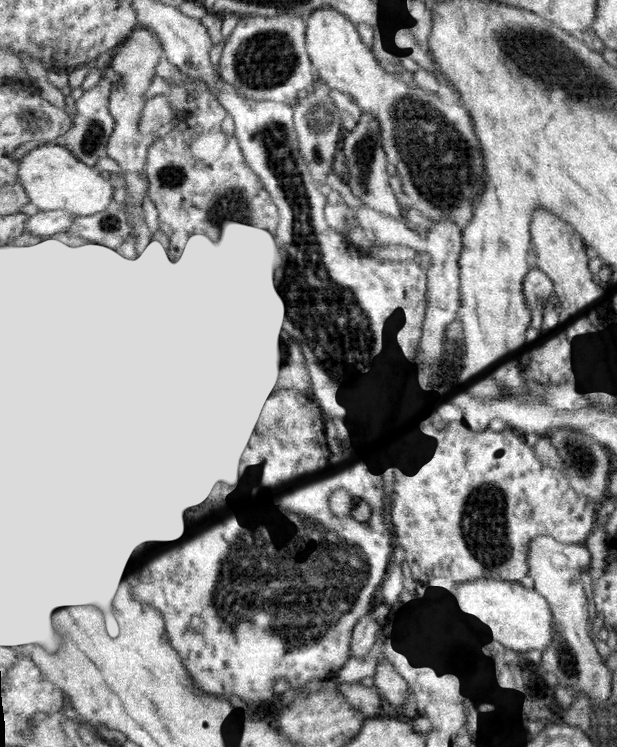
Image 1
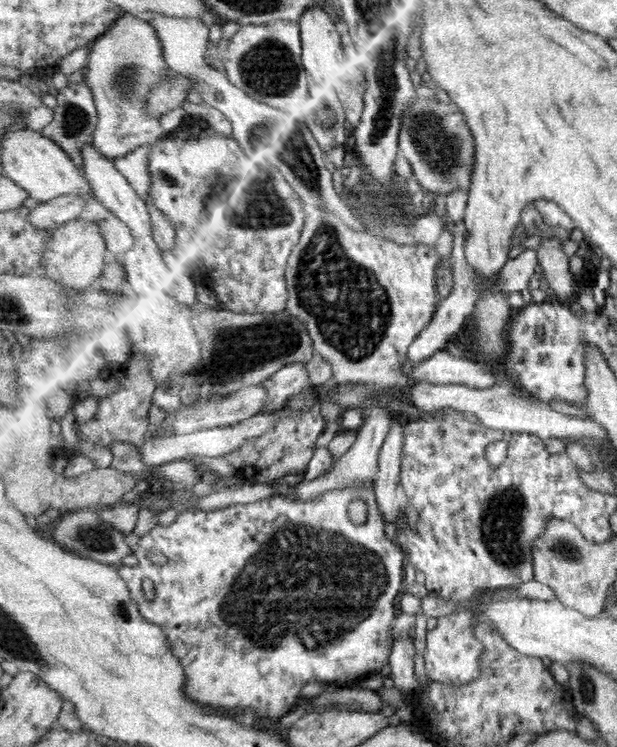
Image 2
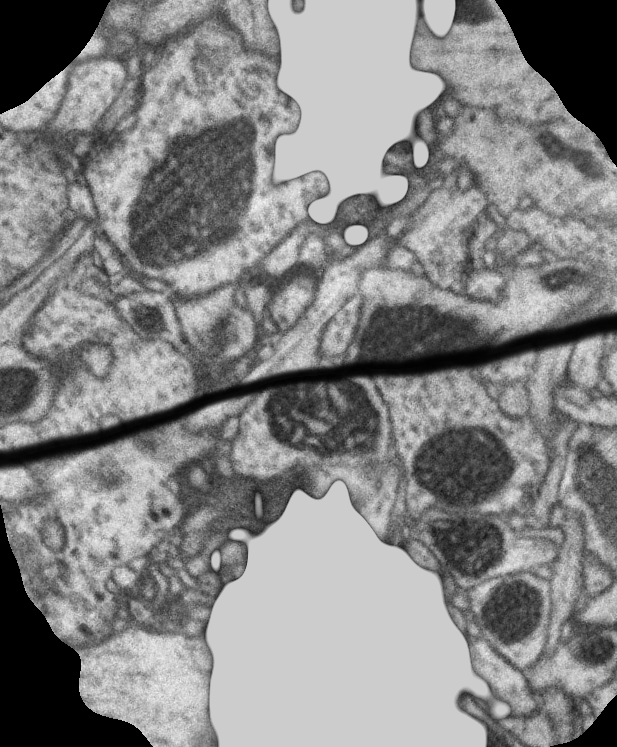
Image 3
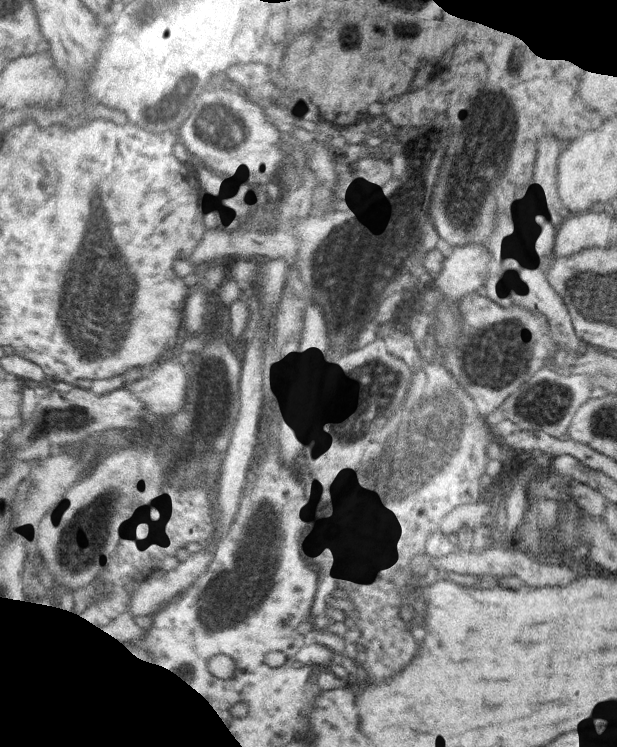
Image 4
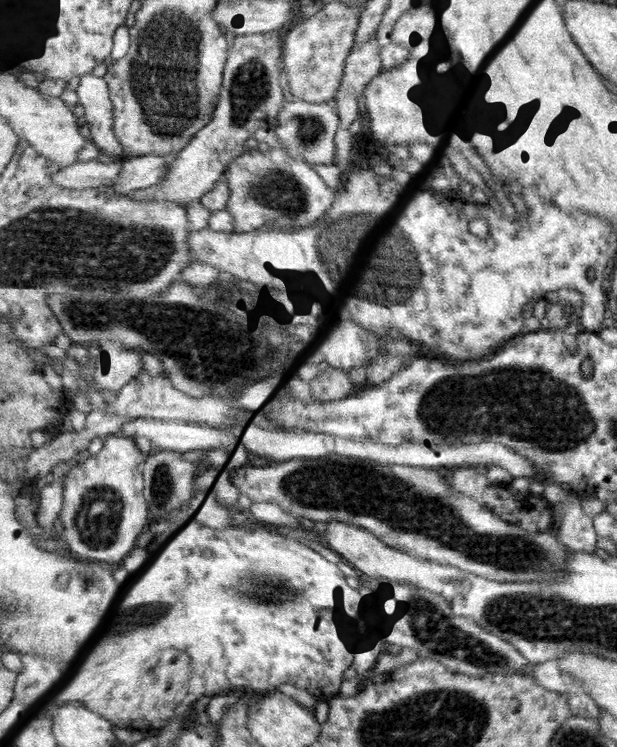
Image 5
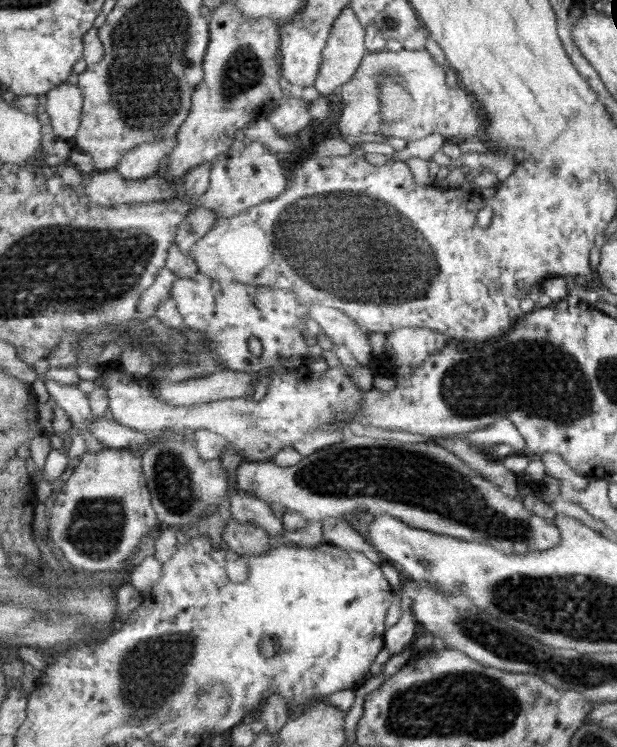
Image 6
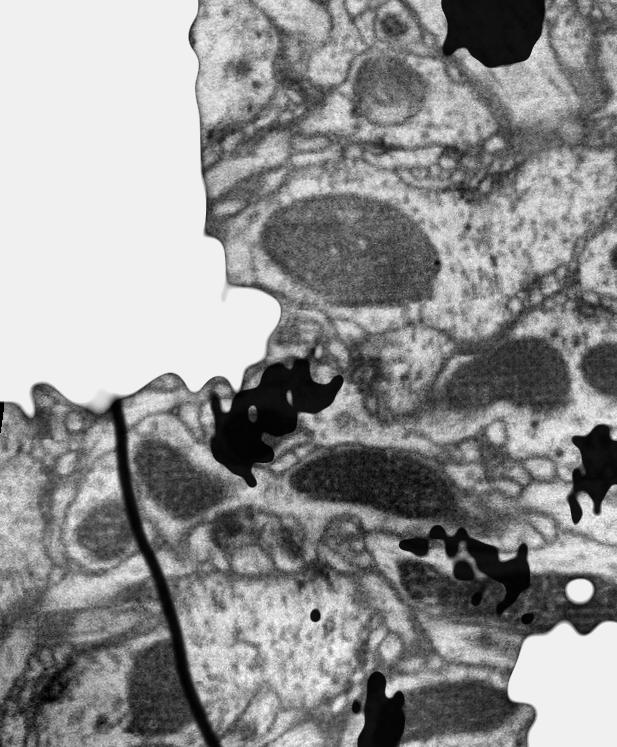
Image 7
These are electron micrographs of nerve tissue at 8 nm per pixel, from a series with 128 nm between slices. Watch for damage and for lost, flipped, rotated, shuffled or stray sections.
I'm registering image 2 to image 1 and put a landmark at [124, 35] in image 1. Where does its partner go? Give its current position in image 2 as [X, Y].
[107, 27]

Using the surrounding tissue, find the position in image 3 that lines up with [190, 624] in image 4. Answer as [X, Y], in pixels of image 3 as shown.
[50, 474]

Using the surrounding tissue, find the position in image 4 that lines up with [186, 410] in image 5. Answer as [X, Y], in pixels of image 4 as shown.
[308, 230]

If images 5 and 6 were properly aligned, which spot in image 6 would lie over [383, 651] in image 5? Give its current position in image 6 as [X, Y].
[409, 633]

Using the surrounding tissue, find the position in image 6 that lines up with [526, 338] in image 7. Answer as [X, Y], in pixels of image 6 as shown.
[539, 341]

